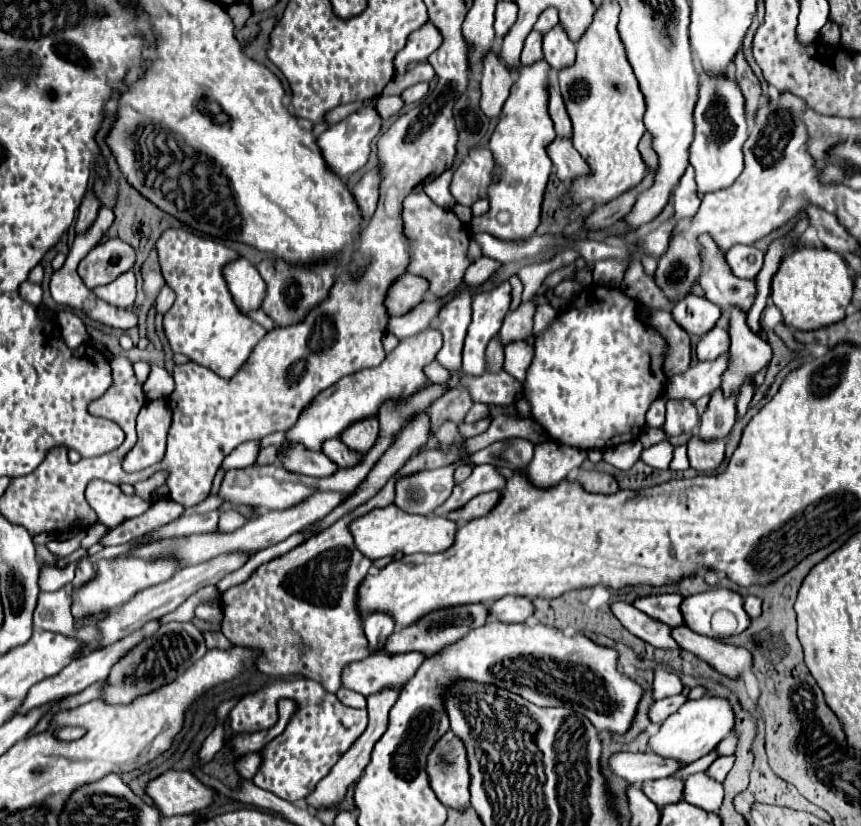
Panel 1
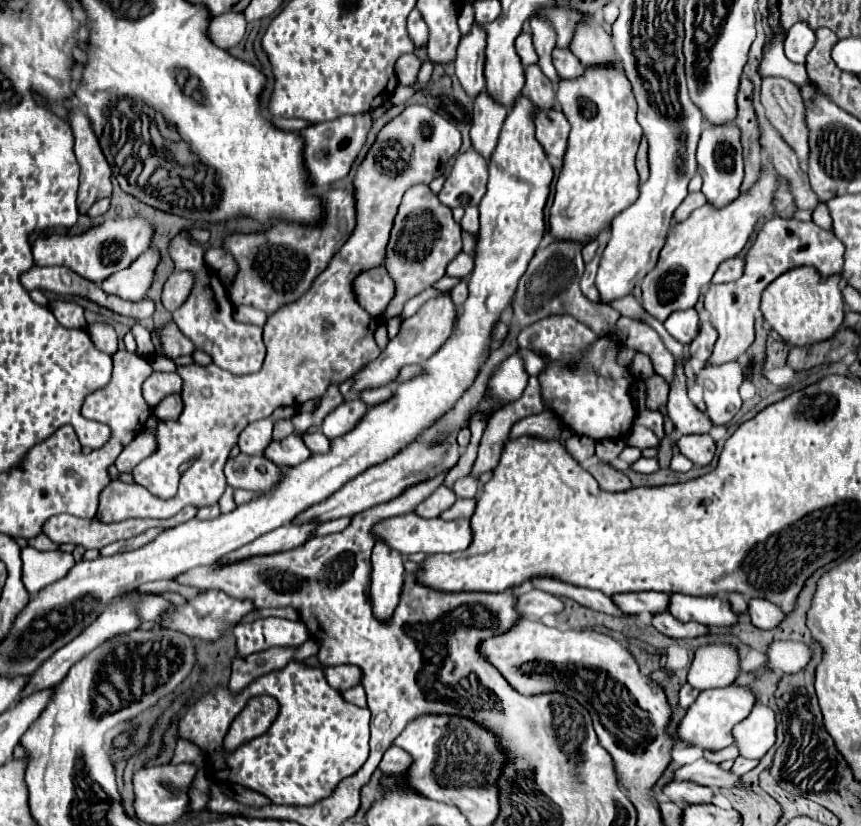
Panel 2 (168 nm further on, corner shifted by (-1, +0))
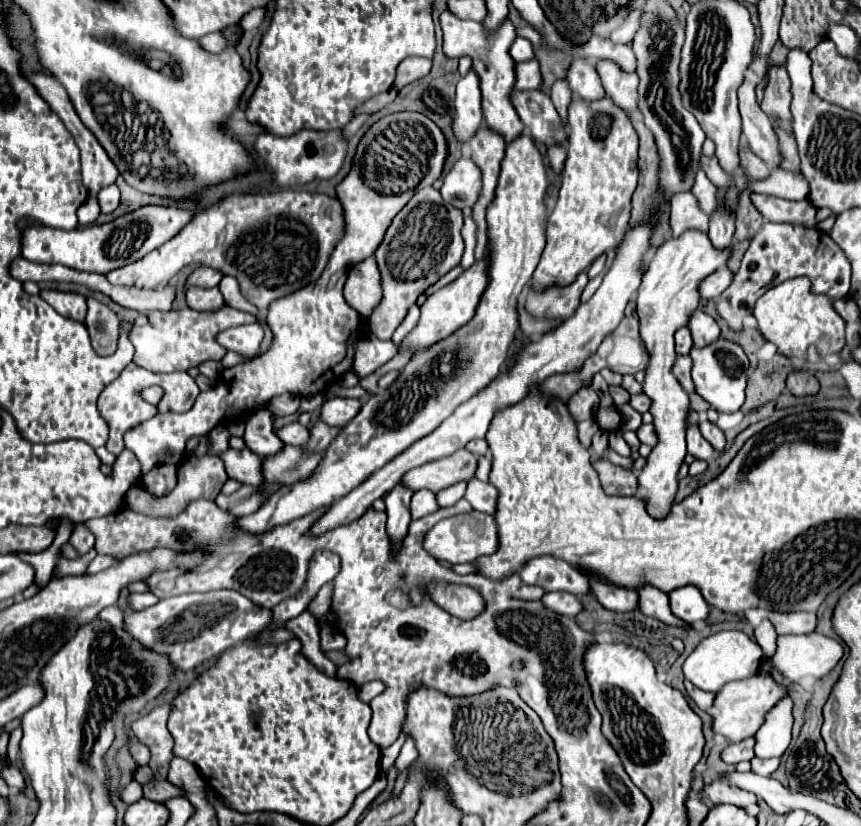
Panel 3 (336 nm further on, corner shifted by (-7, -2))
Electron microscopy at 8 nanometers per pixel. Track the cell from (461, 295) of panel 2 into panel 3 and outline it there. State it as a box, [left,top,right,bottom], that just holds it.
[470,127,504,259]

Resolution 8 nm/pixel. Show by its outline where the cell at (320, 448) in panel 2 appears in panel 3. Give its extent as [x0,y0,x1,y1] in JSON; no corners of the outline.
[276,423,308,445]

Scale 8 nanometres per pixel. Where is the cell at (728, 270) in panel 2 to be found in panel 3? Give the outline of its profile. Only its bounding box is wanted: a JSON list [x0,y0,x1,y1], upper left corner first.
[698,267,732,299]

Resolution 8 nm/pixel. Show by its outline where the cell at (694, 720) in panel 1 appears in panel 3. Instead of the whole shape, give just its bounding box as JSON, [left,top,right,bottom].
[714,671,788,743]

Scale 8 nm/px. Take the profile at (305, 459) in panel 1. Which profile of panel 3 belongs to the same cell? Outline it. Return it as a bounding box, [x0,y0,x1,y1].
[242,409,282,457]

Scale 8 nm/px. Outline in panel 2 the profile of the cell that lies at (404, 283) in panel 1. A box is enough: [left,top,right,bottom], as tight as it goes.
[356,267,396,317]

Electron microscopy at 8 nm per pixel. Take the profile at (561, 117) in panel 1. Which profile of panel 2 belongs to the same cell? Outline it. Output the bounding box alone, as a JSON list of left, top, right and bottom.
[522,65,556,111]

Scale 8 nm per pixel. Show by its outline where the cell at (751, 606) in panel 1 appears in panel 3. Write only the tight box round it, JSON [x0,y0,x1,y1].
[768,613,818,635]

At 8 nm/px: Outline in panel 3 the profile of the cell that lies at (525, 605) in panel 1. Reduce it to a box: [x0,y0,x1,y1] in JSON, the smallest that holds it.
[542,591,584,617]

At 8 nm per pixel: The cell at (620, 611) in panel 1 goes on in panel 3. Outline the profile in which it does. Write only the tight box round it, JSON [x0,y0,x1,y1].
[520,555,592,595]

